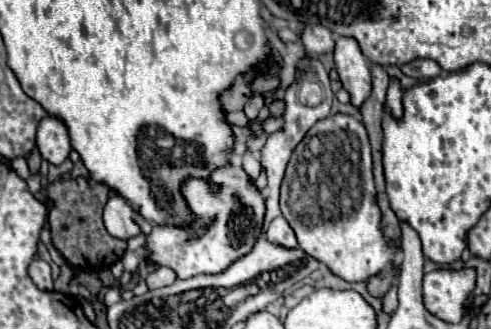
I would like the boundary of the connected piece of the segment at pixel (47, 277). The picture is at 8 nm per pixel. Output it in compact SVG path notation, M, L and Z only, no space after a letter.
M33 259L29 265L29 275L33 279L33 283L41 289L41 291L53 291L53 279L51 279L51 269L45 261L41 259Z

